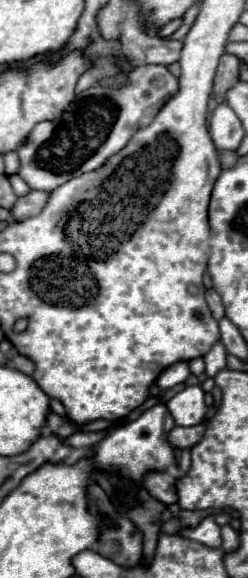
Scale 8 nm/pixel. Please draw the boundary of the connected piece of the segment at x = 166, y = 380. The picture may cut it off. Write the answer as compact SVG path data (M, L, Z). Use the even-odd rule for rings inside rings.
M179 361L179 363L171 365L169 369L165 369L165 371L157 377L157 385L159 385L161 389L171 389L171 387L183 383L183 381L187 379L187 375L189 375L187 363L185 363L185 361Z

